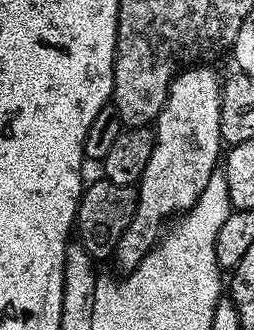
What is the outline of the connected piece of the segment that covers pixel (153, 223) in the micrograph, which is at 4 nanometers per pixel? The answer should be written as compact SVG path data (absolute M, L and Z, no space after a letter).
M194 66L177 73L173 78L165 104L161 107L161 113L157 115L155 127L152 129L151 158L147 158L147 166L135 188L137 209L127 230L123 230L123 238L119 238L117 243L115 261L117 260L121 270L130 270L143 262L145 255L161 239L166 225L178 214L188 212L199 194L203 194L213 173L218 171L219 161L223 156L223 80L209 68L212 67Z

